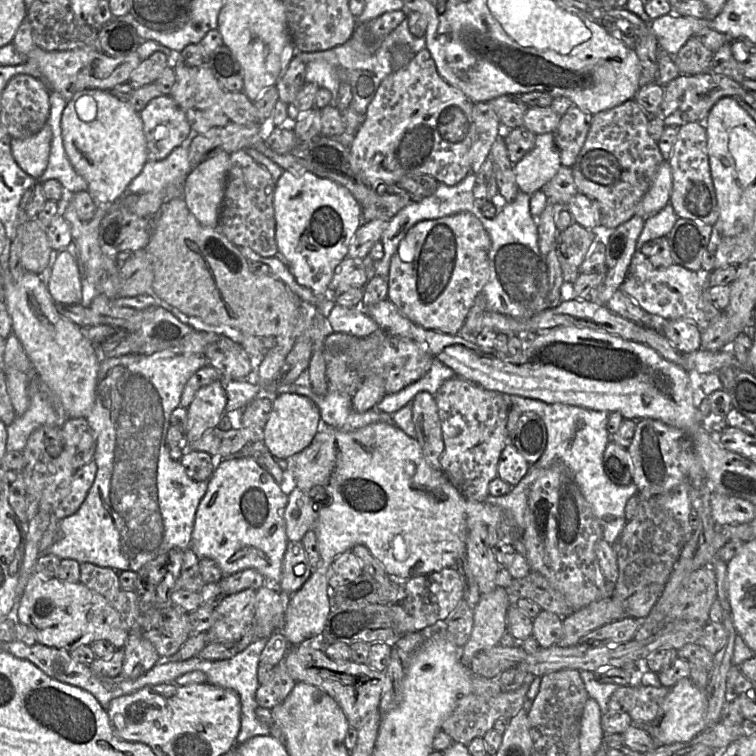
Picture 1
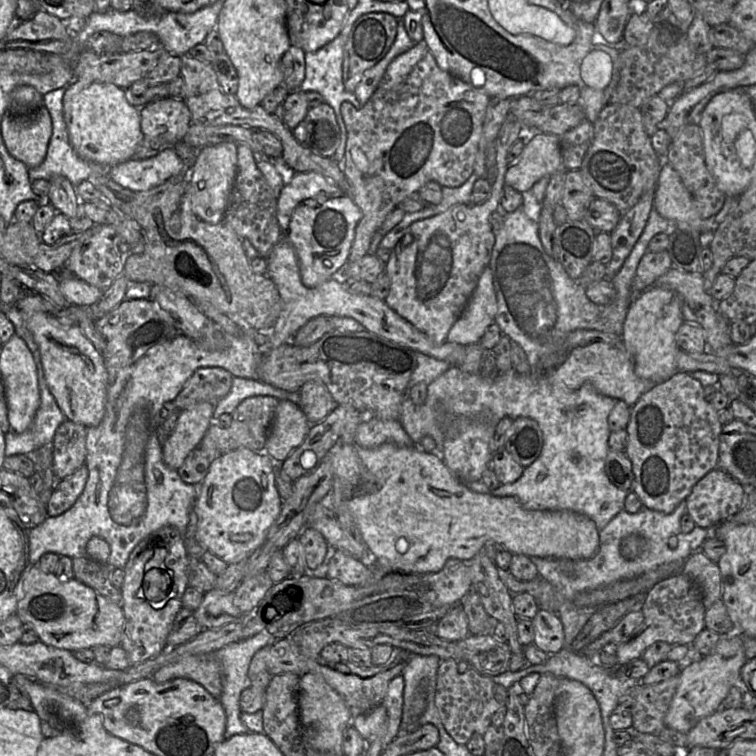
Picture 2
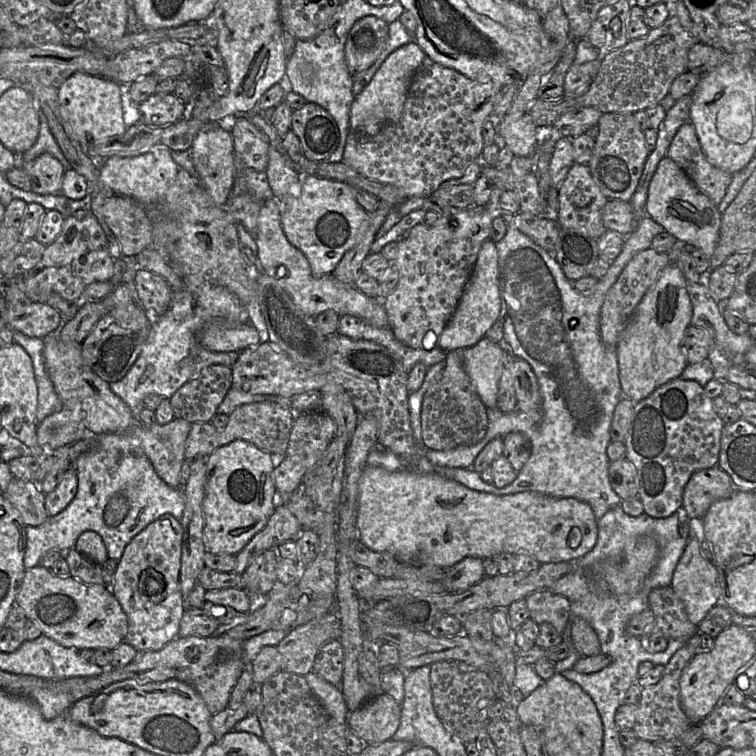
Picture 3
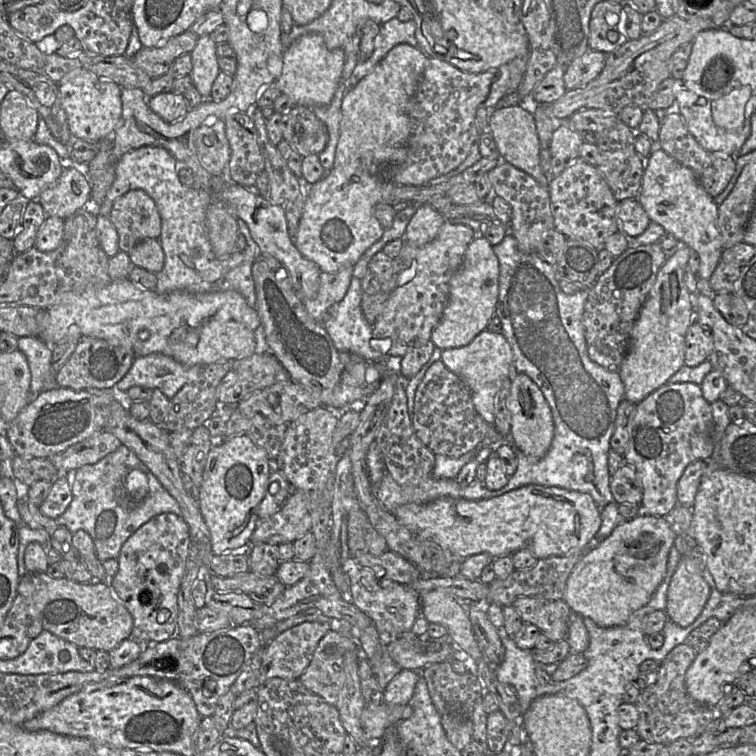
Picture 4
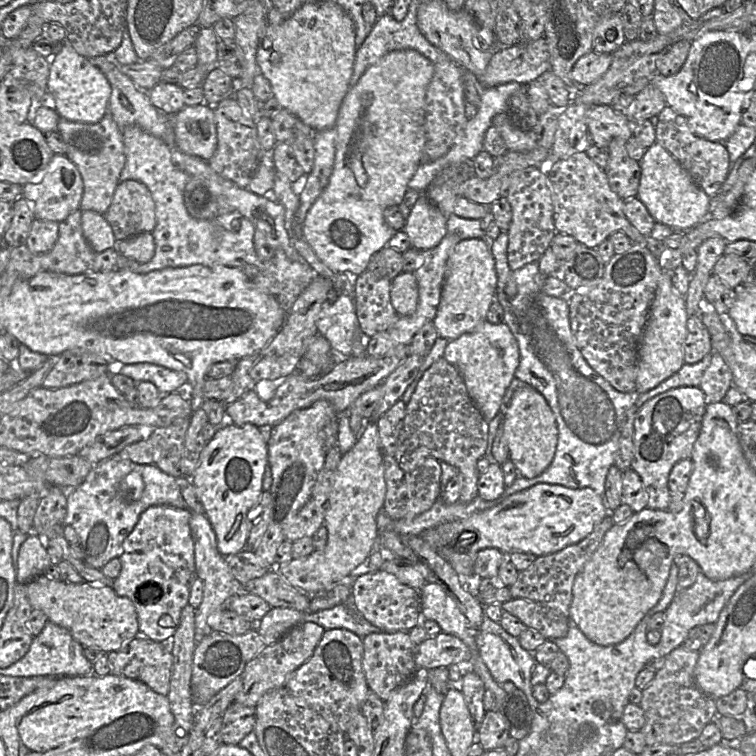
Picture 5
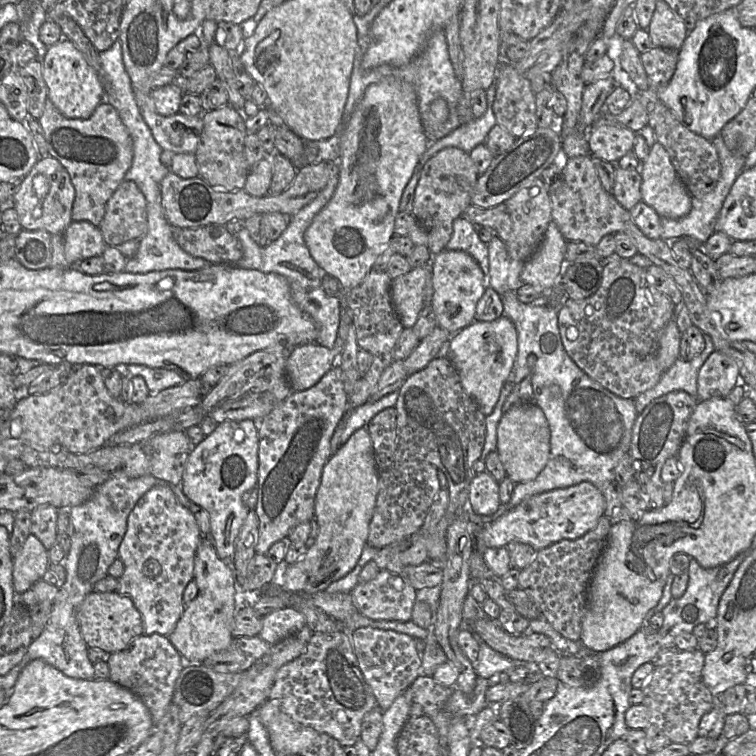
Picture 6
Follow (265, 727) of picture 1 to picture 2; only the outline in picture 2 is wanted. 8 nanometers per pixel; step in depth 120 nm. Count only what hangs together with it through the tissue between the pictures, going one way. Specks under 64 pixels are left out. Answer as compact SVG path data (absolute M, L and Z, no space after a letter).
M262 631L248 639L232 642L213 653L221 666L222 694L220 702L226 714L224 739L228 739L236 734L251 732L240 720L240 695L244 689L250 686L251 679L248 677L248 669L253 655L265 646L272 646L276 641L277 639L267 631Z

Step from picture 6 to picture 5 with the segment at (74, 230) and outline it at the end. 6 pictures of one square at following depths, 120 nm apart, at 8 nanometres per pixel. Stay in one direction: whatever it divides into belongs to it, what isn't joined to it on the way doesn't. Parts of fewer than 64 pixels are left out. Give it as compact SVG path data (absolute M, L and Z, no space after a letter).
M91 210L83 211L81 226L84 238L96 254L115 247L113 231L105 216Z

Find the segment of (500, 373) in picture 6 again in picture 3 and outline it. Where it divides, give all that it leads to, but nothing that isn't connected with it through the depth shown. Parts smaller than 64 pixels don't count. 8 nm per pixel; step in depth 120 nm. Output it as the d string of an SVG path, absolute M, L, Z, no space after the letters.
M485 336L474 346L461 351L464 369L486 408L497 407L503 346Z

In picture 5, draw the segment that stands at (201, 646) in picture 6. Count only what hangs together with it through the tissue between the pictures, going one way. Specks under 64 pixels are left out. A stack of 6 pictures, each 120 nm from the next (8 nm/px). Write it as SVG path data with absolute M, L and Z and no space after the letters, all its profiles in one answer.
M192 513L190 517L190 529L194 542L196 578L200 579L203 583L203 599L200 606L195 610L195 633L196 642L198 642L213 632L207 623L208 617L212 613L224 609L227 599L235 592L242 590L236 584L225 557L217 549L215 533L205 514Z

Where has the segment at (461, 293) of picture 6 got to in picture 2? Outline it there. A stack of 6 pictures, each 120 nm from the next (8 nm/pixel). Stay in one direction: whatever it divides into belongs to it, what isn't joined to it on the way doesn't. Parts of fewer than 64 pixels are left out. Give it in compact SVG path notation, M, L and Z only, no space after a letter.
M487 266L465 309L449 330L446 341L459 345L477 344L486 328L495 323L497 310L493 276Z

